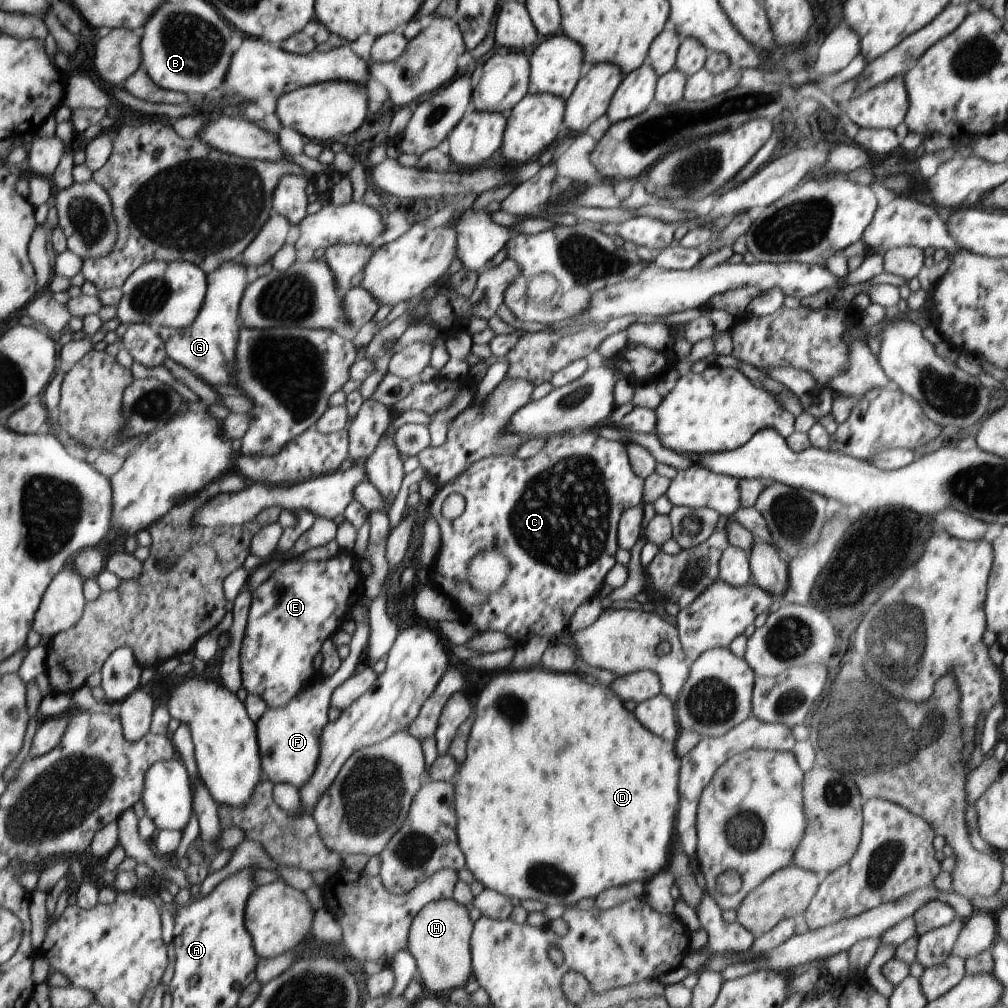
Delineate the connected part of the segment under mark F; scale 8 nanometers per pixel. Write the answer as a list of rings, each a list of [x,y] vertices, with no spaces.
[[[355,622],[355,630],[348,644],[349,652],[345,660],[342,660],[341,668],[333,676],[307,686],[305,692],[300,692],[295,699],[289,700],[289,704],[285,704],[283,708],[267,708],[256,722],[265,778],[270,778],[275,784],[287,783],[299,788],[312,780],[317,764],[320,764],[321,740],[325,726],[330,722],[328,703],[331,702],[336,688],[357,671],[357,665],[361,662],[367,646],[368,634],[367,622]]]

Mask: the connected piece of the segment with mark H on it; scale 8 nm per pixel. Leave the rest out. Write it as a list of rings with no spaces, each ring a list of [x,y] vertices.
[[[452,898],[430,902],[412,920],[407,950],[415,960],[417,978],[426,994],[442,998],[474,980],[471,942],[475,924],[469,918],[469,908]]]

